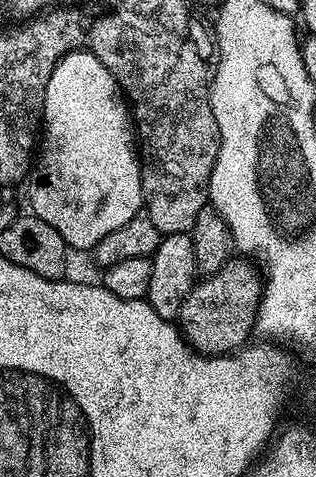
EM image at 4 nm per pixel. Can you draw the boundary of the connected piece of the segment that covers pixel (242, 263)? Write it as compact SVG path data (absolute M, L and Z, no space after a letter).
M232 258L219 272L199 279L188 298L184 298L184 306L180 306L176 317L187 345L203 356L237 353L251 339L250 332L252 336L255 331L263 283L255 265L246 258Z

